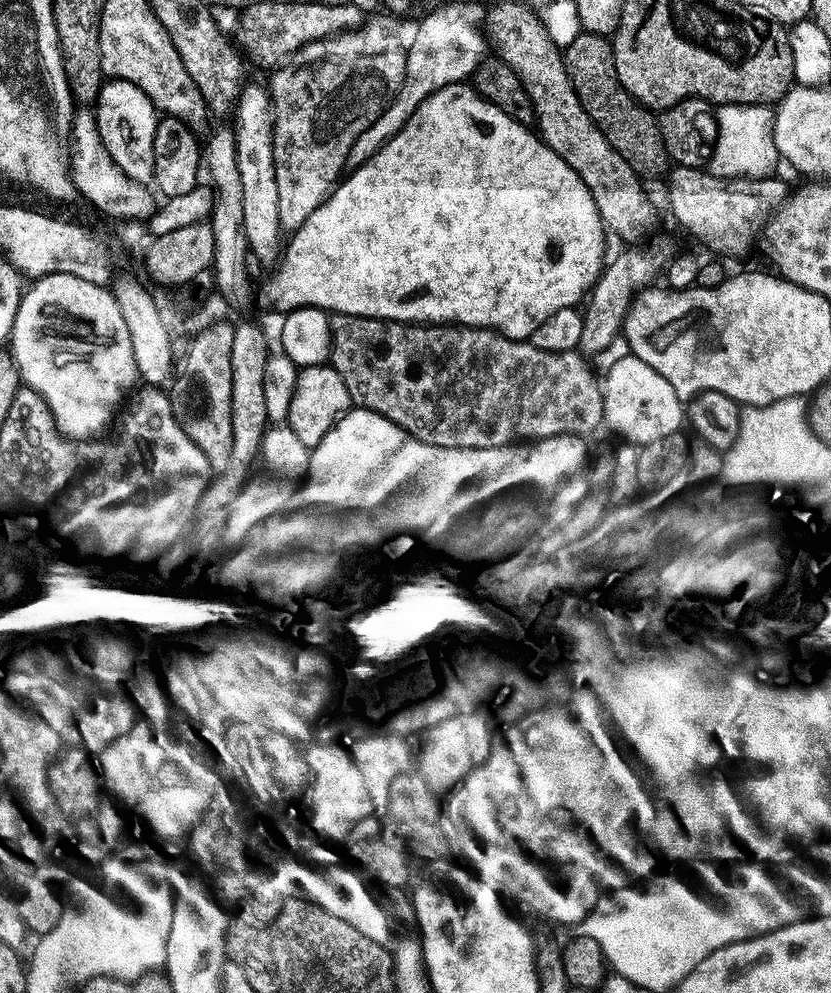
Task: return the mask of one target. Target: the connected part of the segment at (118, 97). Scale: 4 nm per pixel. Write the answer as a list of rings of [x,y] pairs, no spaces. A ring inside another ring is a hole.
[[[109,79],[100,86],[100,93],[94,101],[94,115],[98,134],[122,174],[138,184],[151,185],[154,174],[154,130],[158,113],[150,98],[146,98],[146,94],[130,82]]]

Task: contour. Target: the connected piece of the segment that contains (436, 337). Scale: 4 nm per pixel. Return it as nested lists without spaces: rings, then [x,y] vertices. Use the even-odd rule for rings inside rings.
[[[359,316],[357,320],[340,320],[340,324],[336,324],[336,333],[331,336],[330,349],[330,364],[335,368],[336,373],[342,378],[342,382],[346,384],[346,390],[350,394],[353,405],[358,408],[365,408],[374,414],[378,414],[382,418],[386,418],[391,424],[396,424],[404,432],[409,432],[416,440],[422,441],[424,444],[429,444],[432,447],[438,448],[502,448],[513,442],[535,442],[545,440],[551,436],[578,436],[588,438],[588,435],[595,430],[599,424],[605,423],[604,419],[604,393],[602,391],[601,381],[596,380],[596,376],[592,373],[592,368],[587,364],[585,357],[579,351],[574,352],[547,352],[546,350],[538,350],[538,346],[534,346],[528,340],[512,340],[508,336],[503,336],[490,328],[469,328],[462,324],[434,324],[425,326],[415,322],[401,322],[399,320],[381,320],[379,324],[368,324],[371,316]]]

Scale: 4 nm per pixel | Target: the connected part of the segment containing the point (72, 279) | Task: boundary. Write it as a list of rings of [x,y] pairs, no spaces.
[[[59,272],[58,274],[50,274],[49,276],[33,279],[29,284],[32,285],[29,288],[27,285],[26,291],[21,295],[20,305],[17,308],[17,314],[14,318],[12,333],[10,335],[10,345],[12,344],[10,355],[13,363],[16,364],[17,372],[20,373],[20,379],[44,401],[55,427],[57,424],[66,435],[73,436],[73,441],[84,442],[89,438],[99,437],[96,435],[111,422],[112,415],[114,415],[114,420],[118,409],[125,403],[126,397],[138,384],[138,373],[136,363],[134,362],[134,346],[130,346],[130,330],[126,330],[126,318],[122,318],[122,310],[118,310],[118,302],[115,295],[111,291],[107,292],[109,289],[103,284],[96,283],[95,280],[83,280],[65,272]]]

